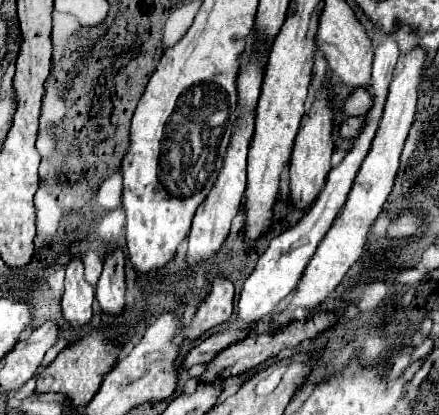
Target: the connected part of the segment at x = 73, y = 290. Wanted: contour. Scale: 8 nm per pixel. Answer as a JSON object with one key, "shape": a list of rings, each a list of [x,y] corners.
{"shape":[[[77,256],[67,264],[65,292],[63,292],[63,318],[73,326],[89,324],[93,312],[91,304],[95,298],[95,288],[83,276],[83,260]]]}

